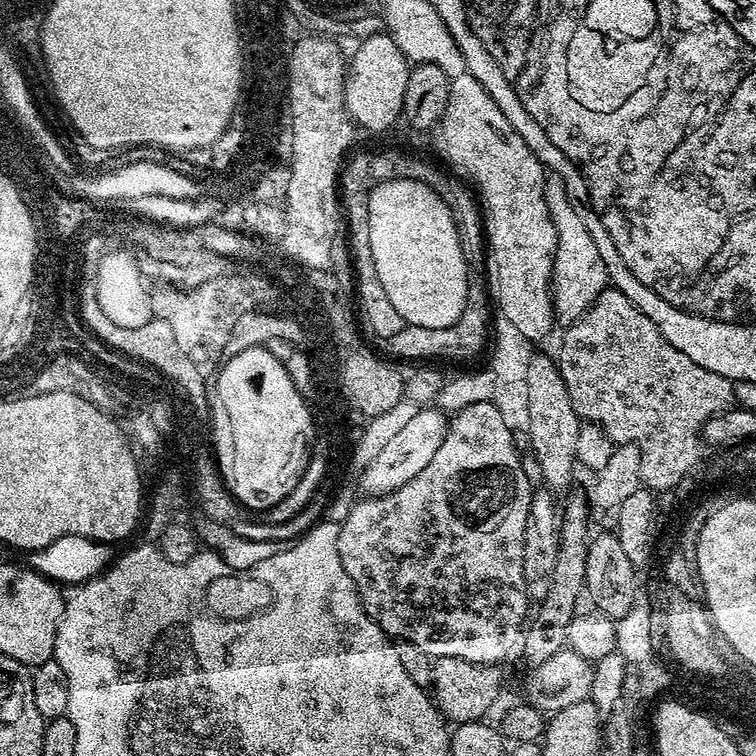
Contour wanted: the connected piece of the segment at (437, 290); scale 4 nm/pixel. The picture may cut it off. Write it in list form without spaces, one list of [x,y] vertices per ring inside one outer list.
[[[390,180],[380,182],[369,194],[369,248],[378,270],[378,282],[386,290],[394,310],[402,314],[405,325],[423,328],[445,328],[462,314],[466,306],[468,267],[462,254],[458,230],[446,202],[438,198],[430,186],[417,180]]]

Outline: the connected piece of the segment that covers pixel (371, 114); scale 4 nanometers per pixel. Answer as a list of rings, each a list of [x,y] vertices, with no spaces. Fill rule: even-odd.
[[[373,34],[359,41],[344,77],[344,105],[353,125],[360,127],[361,124],[368,132],[384,132],[395,120],[401,119],[409,67],[410,62],[391,36]]]

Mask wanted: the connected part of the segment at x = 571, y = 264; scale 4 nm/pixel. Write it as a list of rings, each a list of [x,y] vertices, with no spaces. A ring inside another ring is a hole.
[[[555,174],[545,175],[544,193],[546,194],[546,210],[550,214],[550,222],[554,222],[556,231],[556,257],[552,267],[552,307],[557,321],[561,325],[573,324],[596,299],[609,287],[606,262],[602,262],[602,254],[598,254],[598,245],[590,238],[590,230],[578,218],[578,210],[568,197],[566,182]]]

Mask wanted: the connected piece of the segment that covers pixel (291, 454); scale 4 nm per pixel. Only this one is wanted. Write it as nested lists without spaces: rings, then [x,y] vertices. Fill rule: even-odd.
[[[242,350],[237,356],[225,359],[223,364],[224,369],[216,376],[214,395],[224,396],[224,404],[228,404],[228,416],[232,416],[232,432],[236,432],[236,488],[231,495],[245,509],[263,510],[266,507],[274,506],[276,500],[285,496],[284,491],[289,488],[290,480],[296,478],[296,468],[299,468],[299,464],[304,461],[304,440],[308,440],[308,412],[304,412],[304,404],[300,404],[300,400],[296,400],[296,392],[292,392],[292,384],[288,384],[288,376],[284,376],[284,372],[280,372],[280,364],[278,361],[272,360],[271,354]]]

